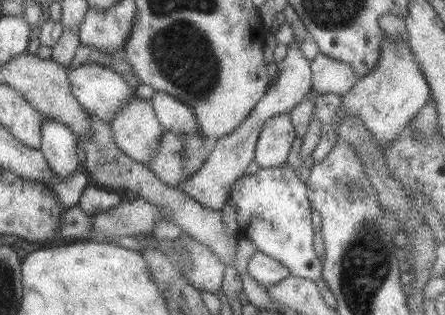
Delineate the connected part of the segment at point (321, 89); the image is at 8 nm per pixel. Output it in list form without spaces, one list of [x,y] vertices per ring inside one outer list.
[[[318,52],[309,63],[311,70],[311,89],[318,94],[346,93],[357,80],[350,65],[339,63]]]

